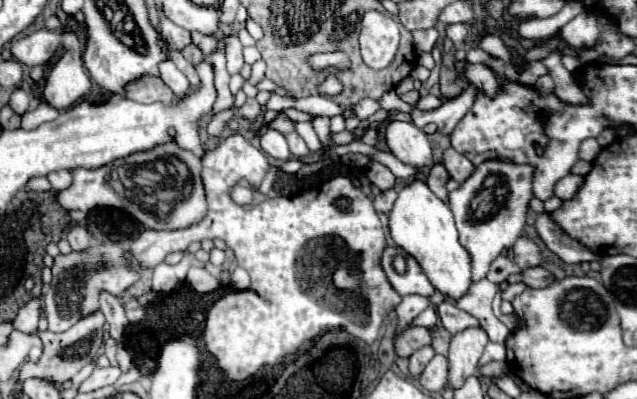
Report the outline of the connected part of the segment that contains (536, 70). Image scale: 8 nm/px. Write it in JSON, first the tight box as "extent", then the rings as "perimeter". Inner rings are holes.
{"extent":[519,61,549,87],"perimeter":[[[535,61],[535,63],[527,63],[525,69],[519,73],[519,83],[521,85],[529,85],[533,87],[535,81],[541,77],[541,75],[547,75],[549,69],[541,63],[541,61]]]}

